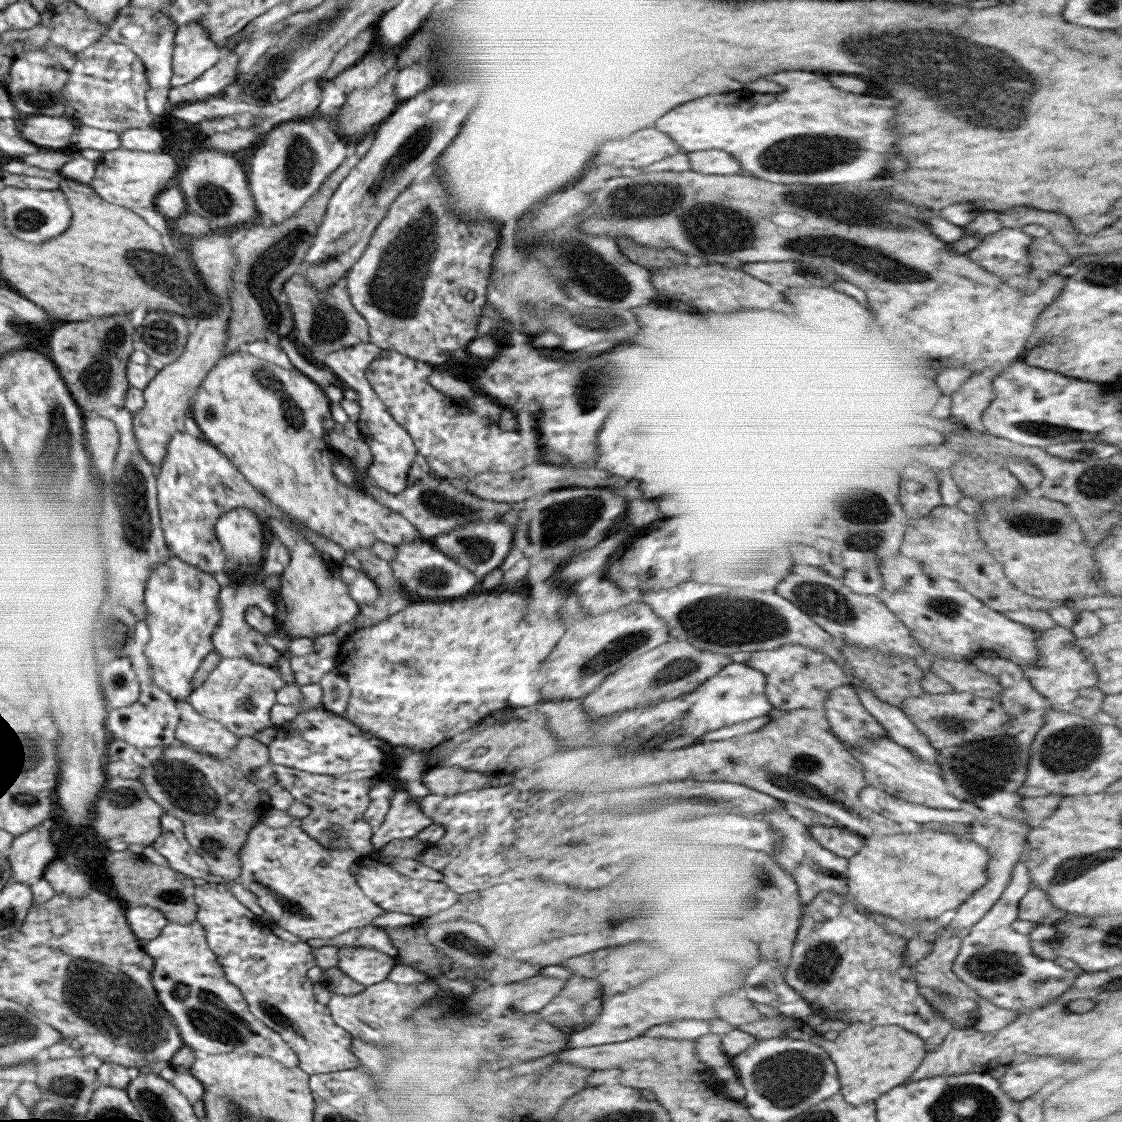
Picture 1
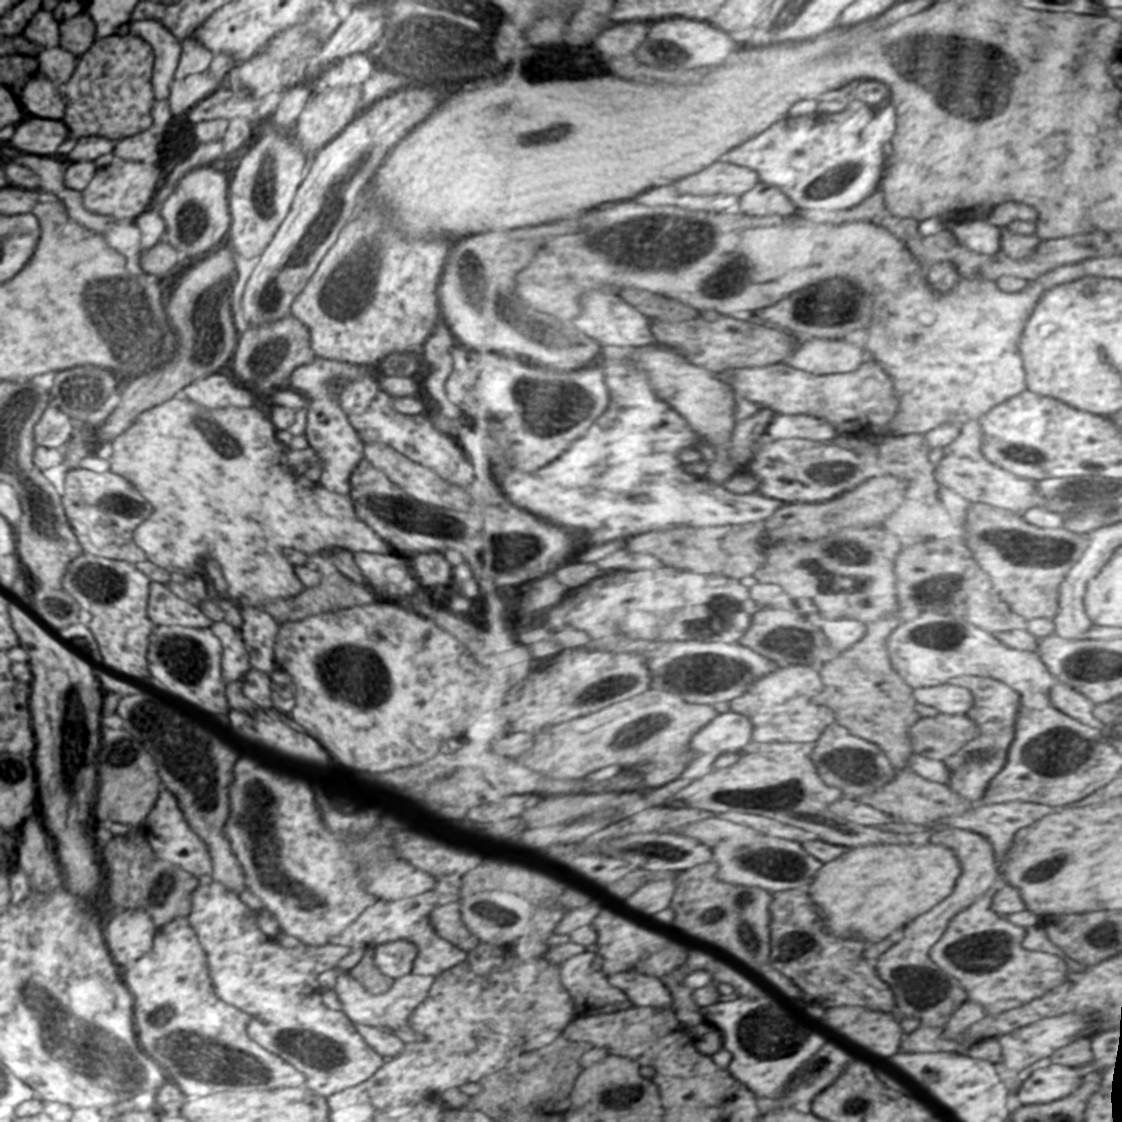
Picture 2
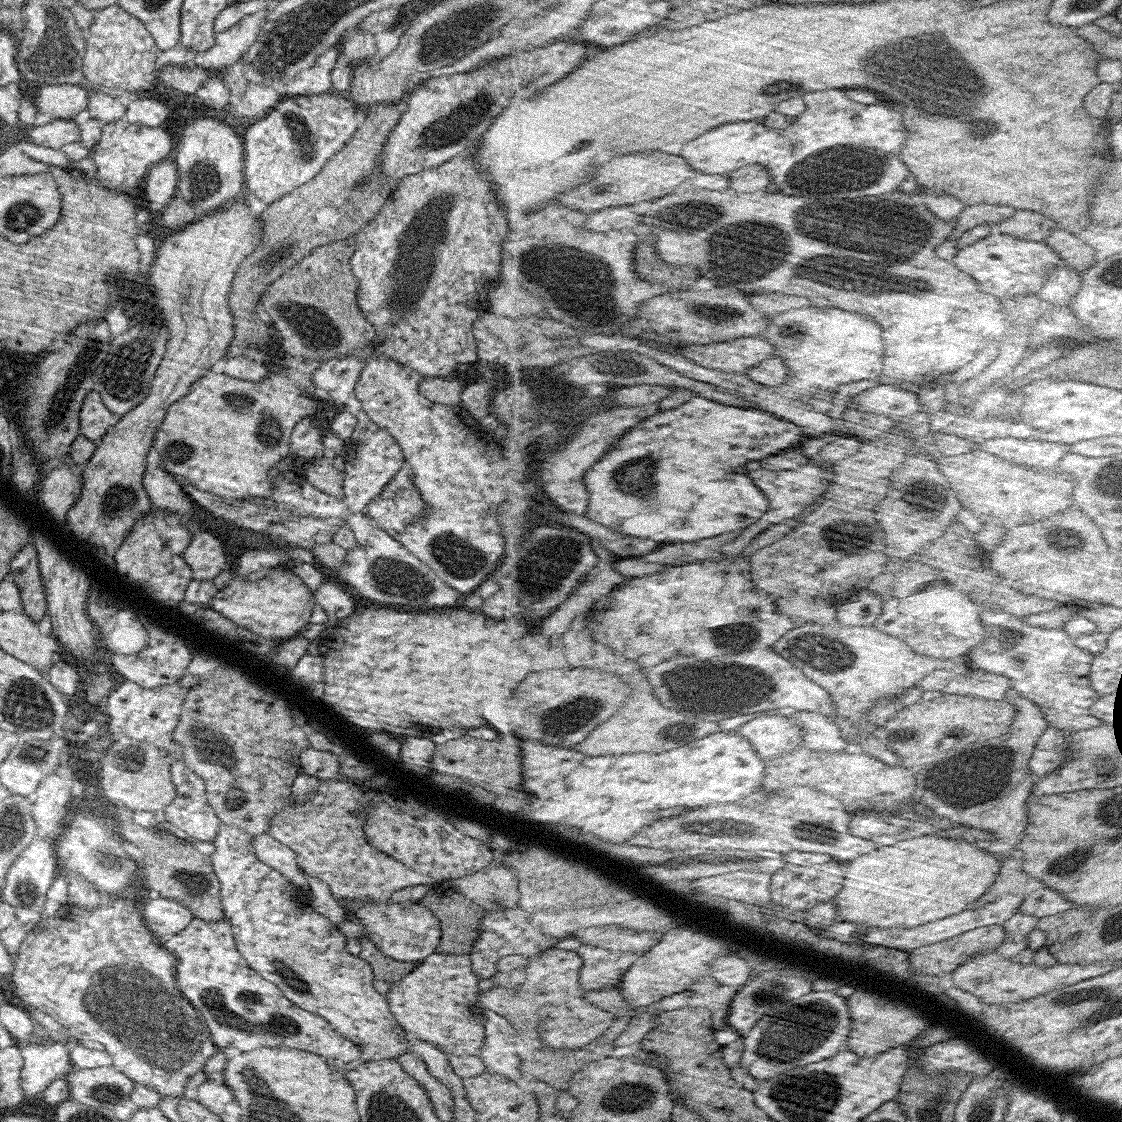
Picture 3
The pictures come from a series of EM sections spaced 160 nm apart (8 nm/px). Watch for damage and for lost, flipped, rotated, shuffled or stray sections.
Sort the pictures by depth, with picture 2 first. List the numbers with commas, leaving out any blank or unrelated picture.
2, 1, 3

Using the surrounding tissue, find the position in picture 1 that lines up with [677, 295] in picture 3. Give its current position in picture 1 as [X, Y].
[666, 262]

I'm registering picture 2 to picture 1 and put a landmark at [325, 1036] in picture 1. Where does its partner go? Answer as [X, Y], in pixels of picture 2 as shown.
[349, 1043]

